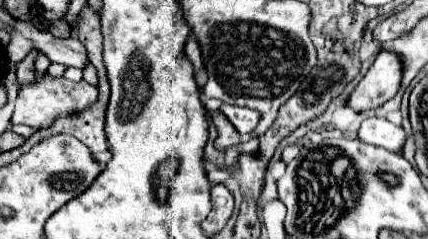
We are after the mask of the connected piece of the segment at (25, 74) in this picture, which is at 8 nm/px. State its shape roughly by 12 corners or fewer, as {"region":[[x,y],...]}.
{"region":[[32,49],[18,63],[18,83],[34,81],[34,59],[40,55]]}

